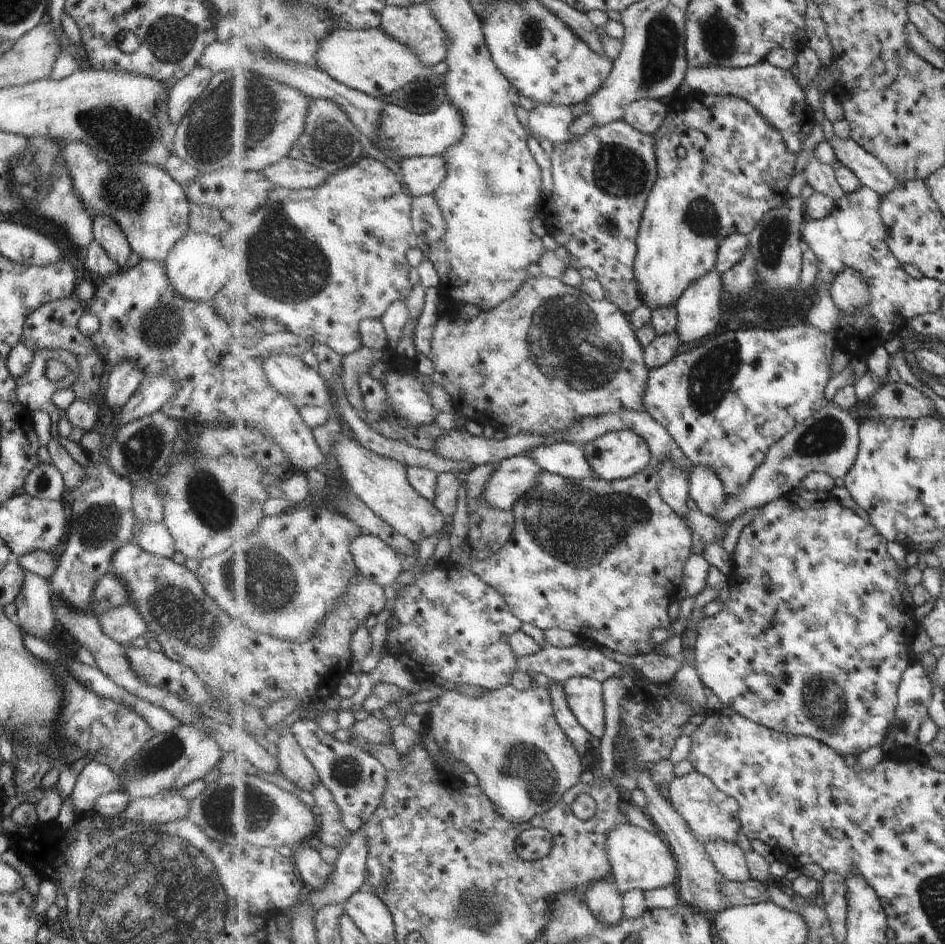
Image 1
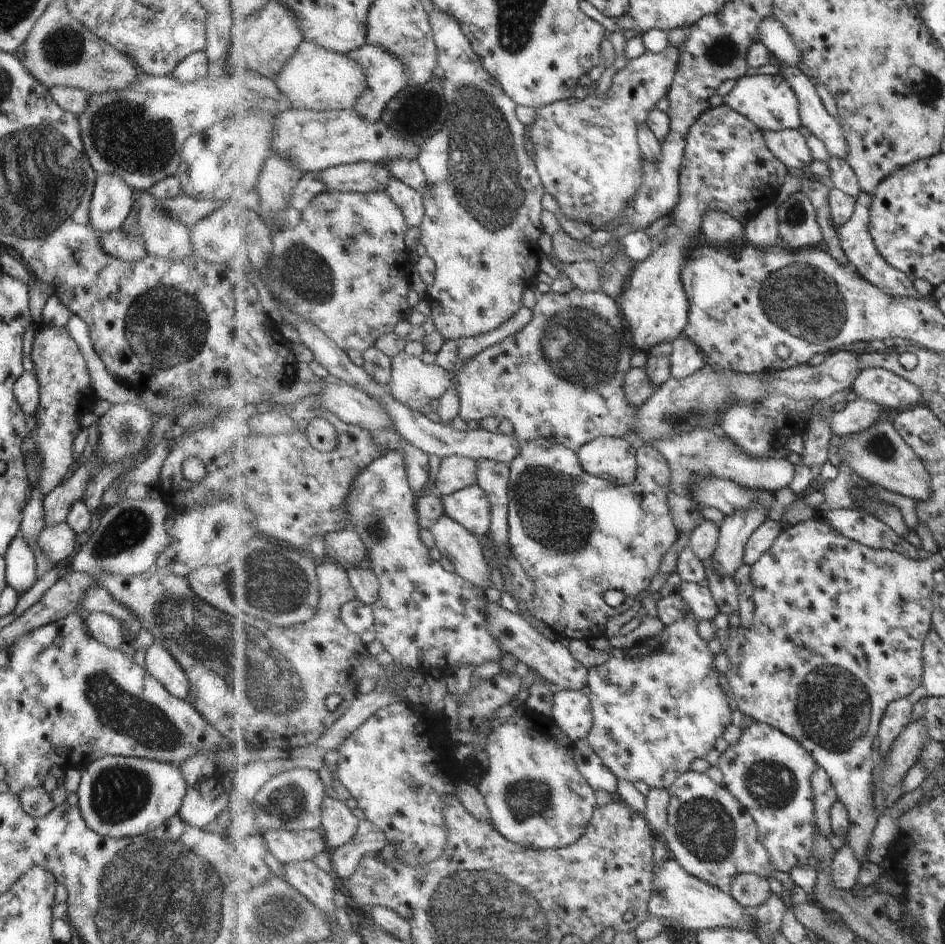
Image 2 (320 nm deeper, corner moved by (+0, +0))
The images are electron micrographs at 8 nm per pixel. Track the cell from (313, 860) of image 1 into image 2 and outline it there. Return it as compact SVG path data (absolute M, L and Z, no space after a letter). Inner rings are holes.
M269 829L263 834L267 848L281 864L313 860L325 851L327 844L318 831Z

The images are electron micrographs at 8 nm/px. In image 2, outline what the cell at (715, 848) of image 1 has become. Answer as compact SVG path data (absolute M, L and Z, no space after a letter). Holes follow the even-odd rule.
M753 873L740 874L728 891L741 906L753 910L764 905L772 896L767 879Z

